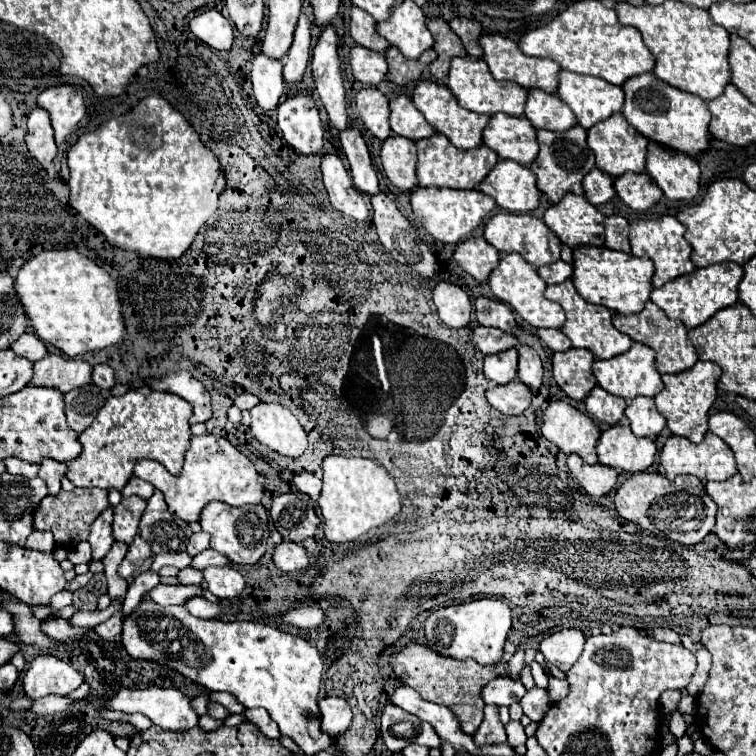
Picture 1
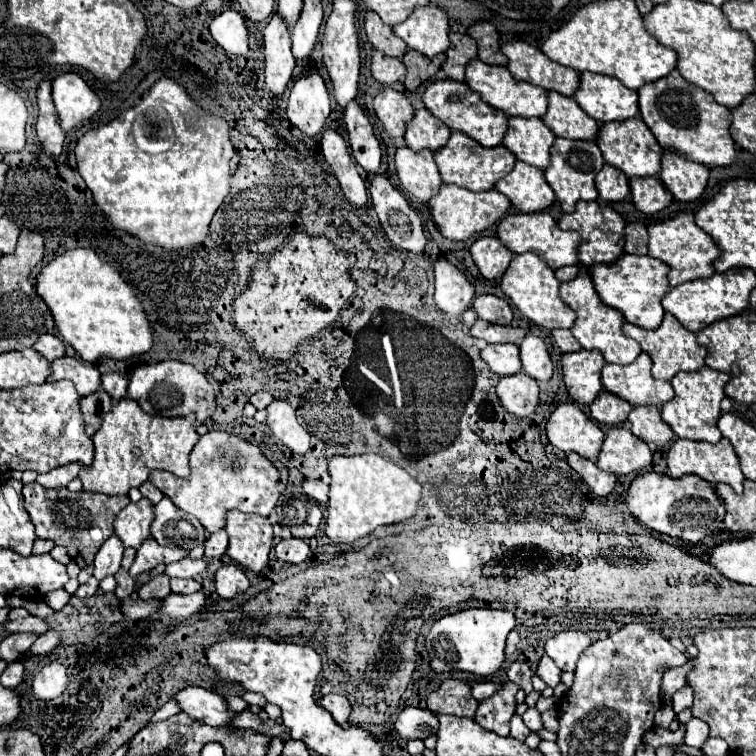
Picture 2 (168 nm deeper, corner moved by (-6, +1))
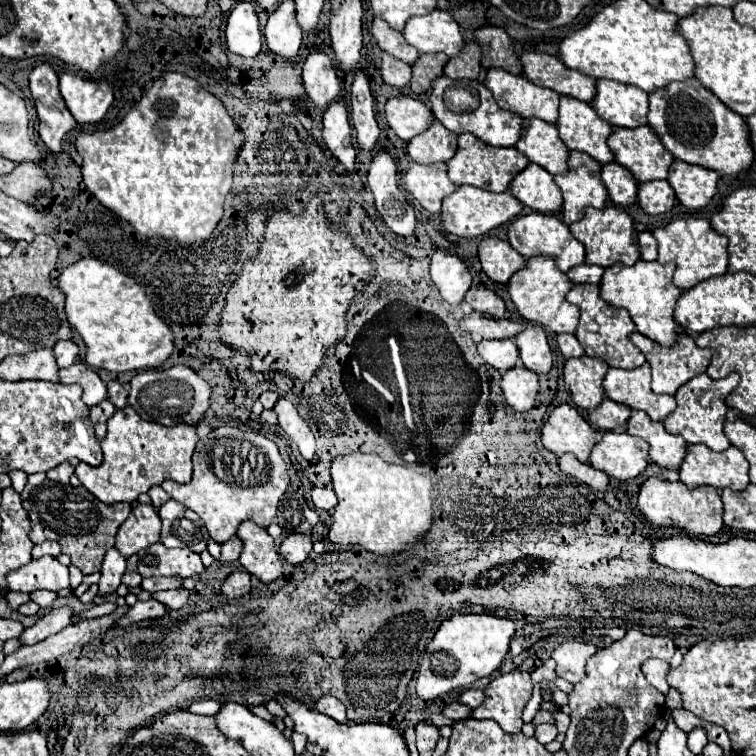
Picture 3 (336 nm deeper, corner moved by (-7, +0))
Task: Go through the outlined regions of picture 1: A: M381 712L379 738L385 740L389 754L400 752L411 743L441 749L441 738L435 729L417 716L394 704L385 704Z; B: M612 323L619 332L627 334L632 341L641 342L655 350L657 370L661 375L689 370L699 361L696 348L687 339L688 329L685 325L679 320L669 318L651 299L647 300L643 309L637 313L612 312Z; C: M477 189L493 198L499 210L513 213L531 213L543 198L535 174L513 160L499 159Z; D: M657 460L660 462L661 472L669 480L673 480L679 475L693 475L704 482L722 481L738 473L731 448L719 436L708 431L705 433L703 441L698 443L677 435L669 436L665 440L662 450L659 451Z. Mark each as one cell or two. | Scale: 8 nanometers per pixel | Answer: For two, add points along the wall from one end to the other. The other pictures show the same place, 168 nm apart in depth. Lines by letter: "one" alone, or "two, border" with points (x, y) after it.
A: one
B: one
C: one
D: one

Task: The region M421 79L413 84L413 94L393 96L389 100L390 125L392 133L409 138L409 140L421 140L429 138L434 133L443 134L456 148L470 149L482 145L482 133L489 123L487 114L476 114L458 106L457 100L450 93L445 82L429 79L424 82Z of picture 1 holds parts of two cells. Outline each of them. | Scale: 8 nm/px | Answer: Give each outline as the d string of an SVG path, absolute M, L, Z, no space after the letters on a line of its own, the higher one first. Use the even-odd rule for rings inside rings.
M421 79L413 84L412 88L415 87L415 90L413 94L410 92L409 97L436 133L443 134L456 148L470 149L482 145L482 133L490 117L487 114L476 114L458 106L457 100L450 93L445 82L433 79L429 79L431 82L424 82L424 80Z
M407 93L393 96L389 100L389 110L392 133L414 141L429 138L436 133L436 130L415 108Z

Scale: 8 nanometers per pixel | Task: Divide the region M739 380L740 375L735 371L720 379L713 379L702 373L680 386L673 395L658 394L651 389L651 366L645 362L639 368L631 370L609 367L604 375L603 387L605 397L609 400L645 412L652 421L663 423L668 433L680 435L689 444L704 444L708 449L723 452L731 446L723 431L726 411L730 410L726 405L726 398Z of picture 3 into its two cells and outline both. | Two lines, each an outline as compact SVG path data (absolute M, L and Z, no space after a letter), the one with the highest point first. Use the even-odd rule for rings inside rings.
M648 362L627 370L609 367L604 375L605 397L609 400L641 410L652 421L663 423L664 419L676 409L676 399L670 394L658 394L651 389L651 366Z
M735 371L728 373L725 378L713 379L706 373L699 374L686 382L673 394L676 399L676 409L663 421L663 426L668 433L680 435L689 444L704 444L708 449L723 452L728 449L730 440L725 436L723 427L725 423L726 398L730 391L739 383L740 375Z

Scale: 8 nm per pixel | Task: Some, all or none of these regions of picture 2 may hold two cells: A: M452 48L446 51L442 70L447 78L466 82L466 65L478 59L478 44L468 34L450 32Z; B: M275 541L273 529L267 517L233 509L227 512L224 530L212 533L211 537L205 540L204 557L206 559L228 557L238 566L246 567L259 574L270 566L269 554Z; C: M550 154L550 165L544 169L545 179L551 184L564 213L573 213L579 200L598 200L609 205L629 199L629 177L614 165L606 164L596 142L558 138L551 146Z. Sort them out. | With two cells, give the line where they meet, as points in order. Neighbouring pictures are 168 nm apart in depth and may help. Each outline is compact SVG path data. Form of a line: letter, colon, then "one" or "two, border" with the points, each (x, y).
A: one
B: two, border (223, 530), (228, 537), (226, 556)
C: two, border (606, 164), (594, 176), (594, 184), (600, 200)

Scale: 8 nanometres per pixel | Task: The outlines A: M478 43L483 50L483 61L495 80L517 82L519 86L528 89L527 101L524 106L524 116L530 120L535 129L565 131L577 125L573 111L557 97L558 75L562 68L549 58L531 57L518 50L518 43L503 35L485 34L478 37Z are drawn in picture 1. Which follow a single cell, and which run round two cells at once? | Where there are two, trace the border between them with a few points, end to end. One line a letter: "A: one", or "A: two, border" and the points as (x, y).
A: two, border (528, 89), (530, 87), (538, 87), (548, 93), (555, 94)

